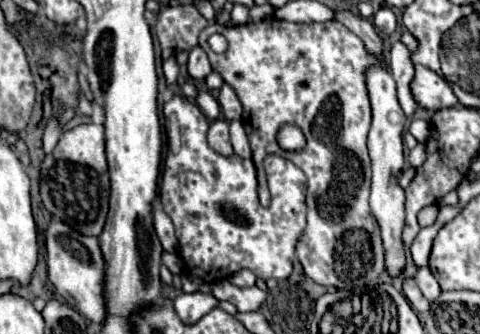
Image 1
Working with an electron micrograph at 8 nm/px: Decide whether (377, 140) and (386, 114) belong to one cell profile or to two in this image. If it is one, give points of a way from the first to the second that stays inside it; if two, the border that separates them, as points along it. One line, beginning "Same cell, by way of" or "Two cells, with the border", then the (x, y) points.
Same cell, by way of (377, 126)

